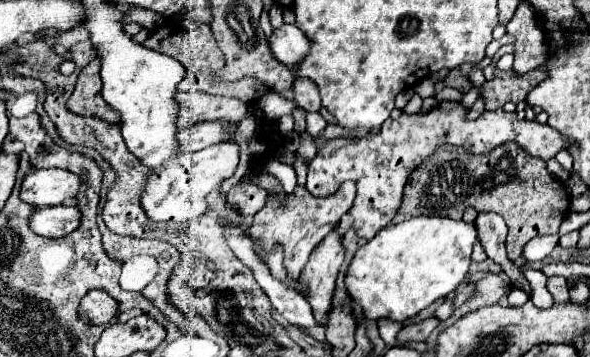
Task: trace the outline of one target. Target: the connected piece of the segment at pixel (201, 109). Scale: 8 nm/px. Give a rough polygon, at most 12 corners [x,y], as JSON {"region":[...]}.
{"region":[[182,92],[178,130],[214,120],[240,122],[248,104]]}

